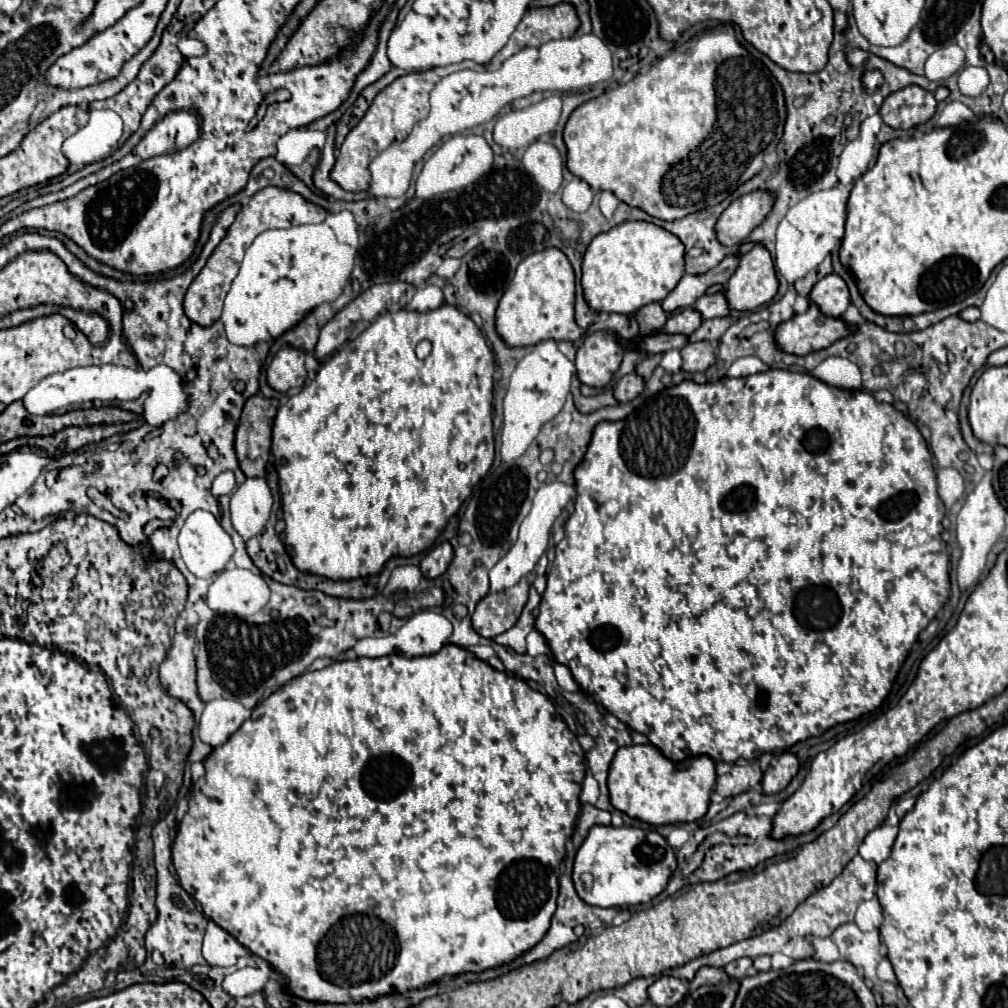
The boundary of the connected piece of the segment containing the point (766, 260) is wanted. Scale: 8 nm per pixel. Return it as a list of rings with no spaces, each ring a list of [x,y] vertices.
[[[753,246],[751,252],[741,256],[723,294],[729,308],[747,312],[767,304],[777,294],[777,286],[771,254],[763,246]]]

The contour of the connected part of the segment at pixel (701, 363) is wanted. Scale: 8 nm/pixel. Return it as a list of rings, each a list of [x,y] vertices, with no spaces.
[[[693,342],[681,348],[683,370],[685,372],[703,372],[715,362],[715,344],[711,342]]]

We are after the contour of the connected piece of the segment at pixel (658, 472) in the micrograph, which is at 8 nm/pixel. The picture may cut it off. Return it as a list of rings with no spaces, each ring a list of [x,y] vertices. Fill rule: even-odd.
[[[771,368],[767,372],[753,374],[747,378],[721,378],[717,382],[709,382],[709,384],[695,384],[691,380],[683,380],[677,386],[669,386],[669,388],[661,390],[659,394],[655,394],[653,400],[647,400],[641,408],[637,408],[625,420],[599,422],[595,426],[589,448],[585,452],[585,458],[575,468],[575,488],[577,488],[575,512],[569,516],[569,520],[565,524],[565,538],[555,546],[555,560],[547,574],[547,588],[545,588],[541,604],[539,604],[535,628],[545,636],[547,644],[553,652],[553,658],[559,664],[565,664],[571,668],[571,674],[583,692],[587,692],[609,714],[617,716],[623,724],[627,724],[629,730],[645,734],[649,738],[649,742],[655,748],[659,748],[661,754],[665,758],[669,758],[671,762],[683,762],[685,758],[693,758],[693,756],[709,756],[715,762],[721,760],[721,762],[733,764],[733,762],[745,758],[743,756],[745,748],[749,750],[747,752],[749,756],[745,760],[753,760],[763,752],[773,752],[775,748],[791,748],[793,744],[797,744],[801,740],[807,740],[811,736],[821,736],[835,724],[855,720],[861,714],[879,708],[881,702],[885,700],[885,696],[889,694],[889,690],[893,688],[897,672],[903,666],[919,632],[927,628],[927,624],[937,616],[937,612],[945,606],[945,602],[949,598],[949,552],[941,538],[941,534],[943,534],[941,520],[945,516],[945,506],[937,494],[937,480],[935,480],[931,452],[927,448],[927,442],[919,434],[917,424],[911,422],[905,414],[897,412],[891,404],[877,402],[873,398],[873,394],[869,394],[869,392],[839,390],[835,386],[827,386],[825,382],[819,382],[809,372],[791,372],[791,370]]]

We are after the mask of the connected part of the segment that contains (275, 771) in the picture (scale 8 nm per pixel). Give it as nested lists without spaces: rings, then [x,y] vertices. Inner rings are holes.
[[[445,644],[437,654],[433,656],[419,656],[419,658],[407,658],[399,652],[391,652],[387,656],[381,658],[355,658],[355,660],[341,660],[335,662],[323,670],[317,672],[305,672],[299,678],[293,678],[287,686],[283,686],[281,690],[273,692],[269,698],[265,698],[259,706],[255,706],[255,710],[251,712],[251,716],[241,724],[241,728],[219,748],[215,748],[207,758],[205,758],[205,776],[199,778],[193,788],[191,788],[191,796],[189,796],[189,810],[185,812],[183,820],[179,822],[177,828],[177,836],[173,840],[173,866],[177,870],[179,876],[179,884],[183,886],[183,890],[201,904],[203,914],[213,920],[219,928],[223,928],[225,932],[229,932],[239,944],[243,944],[251,954],[263,958],[265,962],[271,964],[271,968],[279,974],[283,990],[289,996],[297,996],[309,1002],[321,1002],[321,1004],[349,1004],[349,1002],[363,1002],[363,1000],[377,1000],[381,996],[389,996],[393,992],[405,994],[407,990],[417,990],[423,988],[427,984],[433,984],[435,980],[441,980],[443,976],[457,976],[463,972],[473,972],[479,974],[483,970],[495,968],[495,966],[503,966],[509,964],[513,960],[517,960],[519,956],[523,956],[525,952],[529,952],[549,930],[549,922],[551,916],[555,912],[557,906],[557,896],[559,896],[559,864],[565,856],[565,842],[571,838],[573,834],[573,826],[575,826],[575,818],[579,814],[581,802],[579,802],[579,792],[581,792],[581,782],[585,776],[585,752],[581,748],[581,744],[575,740],[577,736],[569,732],[569,728],[565,726],[565,722],[561,720],[561,716],[555,712],[553,702],[533,690],[527,682],[509,676],[507,672],[497,672],[491,670],[491,666],[487,666],[485,662],[479,662],[467,648],[455,646],[455,644]],[[323,782],[331,782],[331,786],[335,788],[335,794],[319,794],[321,784]]]

